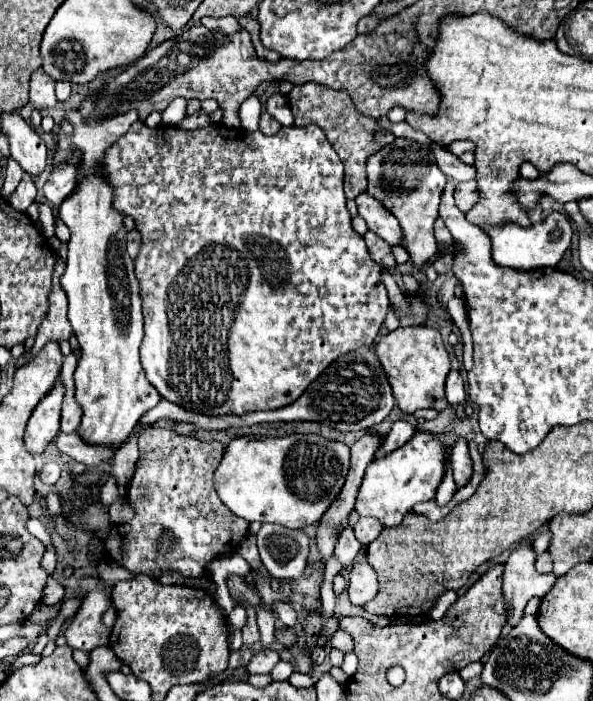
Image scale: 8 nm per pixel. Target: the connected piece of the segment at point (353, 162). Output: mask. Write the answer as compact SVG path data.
M305 82L301 86L295 86L289 94L289 108L295 114L295 126L307 126L307 124L317 124L335 152L339 154L343 166L345 166L345 196L355 198L357 194L367 190L367 174L365 174L365 160L369 154L377 152L381 146L393 142L393 134L387 130L381 130L377 126L375 118L367 118L359 114L349 98L347 92L343 90L331 90L327 86L315 84L315 82Z

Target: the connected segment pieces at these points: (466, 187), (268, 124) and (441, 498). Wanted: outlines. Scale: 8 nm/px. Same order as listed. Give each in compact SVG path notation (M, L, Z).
M461 182L455 186L455 202L457 208L461 208L461 212L469 212L479 198L479 190L475 182Z
M263 112L263 114L261 114L261 120L259 120L259 130L261 130L263 134L267 134L267 136L277 134L277 132L279 132L279 128L281 128L281 124L279 124L277 120L273 120L267 112Z
M447 464L447 468L445 468L445 478L441 480L441 484L439 484L439 488L437 488L437 496L435 496L435 500L437 500L437 504L447 504L451 498L453 498L453 494L455 494L455 480L453 480L453 470L451 470L451 466Z

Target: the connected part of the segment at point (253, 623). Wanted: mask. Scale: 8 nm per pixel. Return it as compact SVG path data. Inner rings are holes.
M243 606L249 612L249 622L243 628L243 644L255 644L259 640L259 628L257 628L257 618L255 618L255 610L251 606Z

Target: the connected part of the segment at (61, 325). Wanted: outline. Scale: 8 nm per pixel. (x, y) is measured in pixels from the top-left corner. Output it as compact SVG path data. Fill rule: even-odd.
M57 258L57 266L53 274L53 288L49 294L49 312L37 330L31 356L37 356L47 342L63 342L63 340L69 340L73 334L69 318L67 318L67 296L59 284L63 272L65 272L65 260Z

